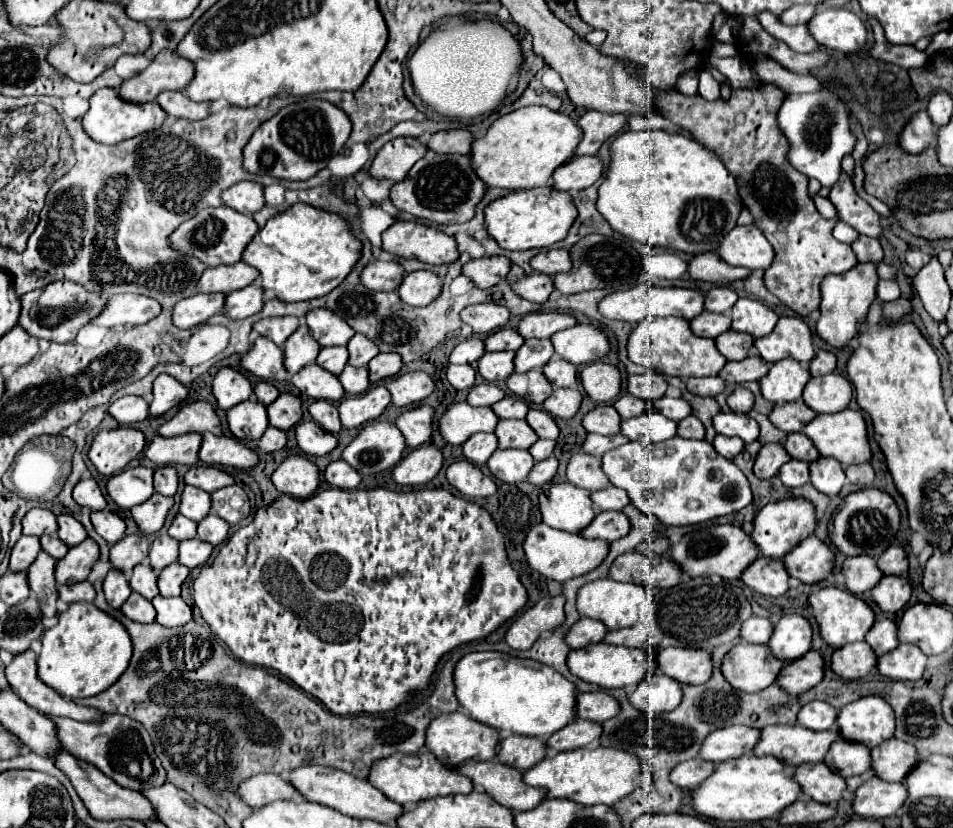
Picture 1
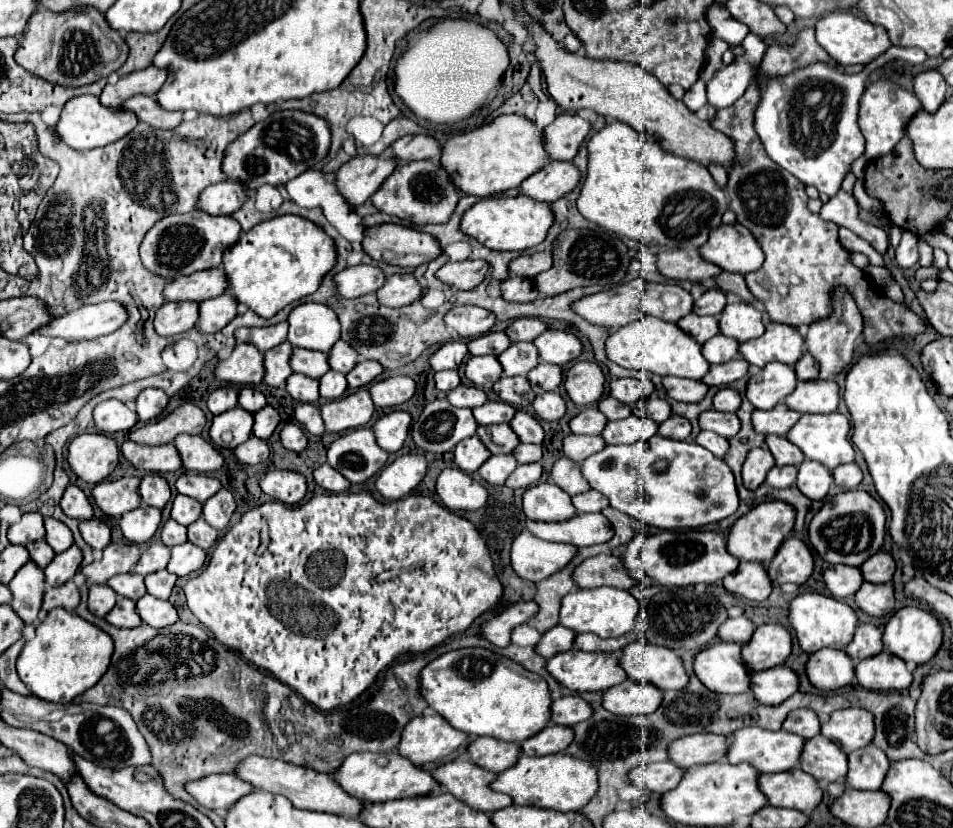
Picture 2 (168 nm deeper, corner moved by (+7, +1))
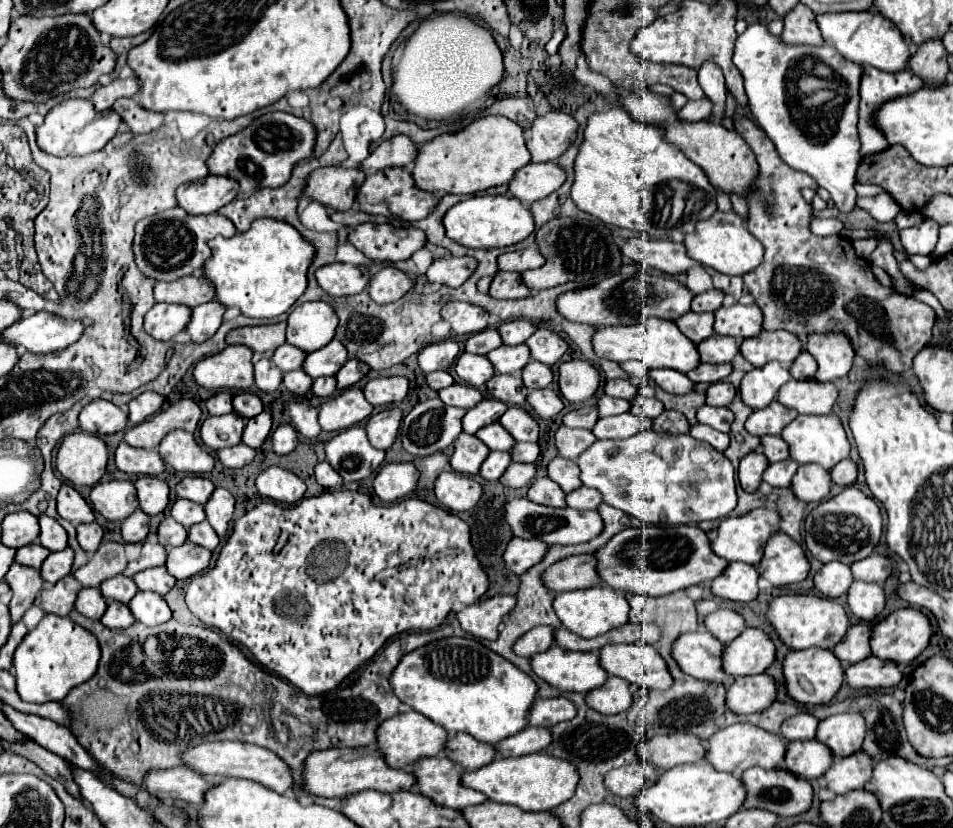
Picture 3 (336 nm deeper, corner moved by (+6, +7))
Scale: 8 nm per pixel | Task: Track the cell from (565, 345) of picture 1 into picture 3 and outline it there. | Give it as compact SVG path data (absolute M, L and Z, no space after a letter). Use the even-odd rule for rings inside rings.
M538 328L534 336L526 342L526 346L530 348L530 354L534 360L550 366L558 362L568 350L568 342L554 330L546 330L546 328Z

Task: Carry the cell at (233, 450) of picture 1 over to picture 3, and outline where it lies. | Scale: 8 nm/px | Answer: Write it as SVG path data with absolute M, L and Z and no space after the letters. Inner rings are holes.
M174 430L158 446L166 466L184 474L208 474L216 460L208 454L190 432Z

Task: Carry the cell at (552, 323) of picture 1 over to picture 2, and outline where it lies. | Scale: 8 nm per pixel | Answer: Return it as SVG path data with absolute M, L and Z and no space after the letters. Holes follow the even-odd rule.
M517 318L507 326L505 334L511 338L511 342L531 342L545 330L547 326L539 318Z

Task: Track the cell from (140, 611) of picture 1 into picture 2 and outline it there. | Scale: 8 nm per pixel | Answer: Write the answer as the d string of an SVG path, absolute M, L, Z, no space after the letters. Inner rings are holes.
M119 598L113 610L105 616L105 620L117 628L135 628L141 624L141 618L135 610L135 602L129 602L129 598Z

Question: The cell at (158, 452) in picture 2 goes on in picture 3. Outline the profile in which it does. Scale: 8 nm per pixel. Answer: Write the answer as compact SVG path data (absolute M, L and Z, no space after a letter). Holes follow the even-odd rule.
M120 442L114 460L118 470L136 476L158 476L166 470L166 464L162 464L162 456L158 456L156 450L134 448L126 442Z

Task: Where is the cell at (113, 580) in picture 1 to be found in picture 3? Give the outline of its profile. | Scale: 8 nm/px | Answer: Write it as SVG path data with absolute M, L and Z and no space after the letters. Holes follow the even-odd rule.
M82 588L78 592L78 598L76 598L76 610L82 612L84 616L88 618L94 618L94 620L100 620L102 614L106 612L106 598L102 596L102 592L98 588Z

